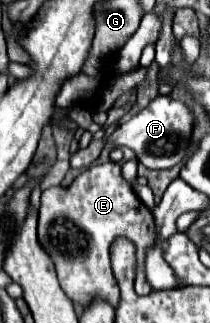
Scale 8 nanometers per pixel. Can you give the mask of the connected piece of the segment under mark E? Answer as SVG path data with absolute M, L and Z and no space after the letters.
M93 164L83 170L69 186L55 186L41 194L39 242L55 262L57 278L65 294L85 306L95 298L105 298L111 306L119 302L119 286L111 268L109 248L115 238L127 238L137 248L137 294L149 294L143 264L145 250L155 240L153 214L135 196L133 188L121 176L121 164Z

